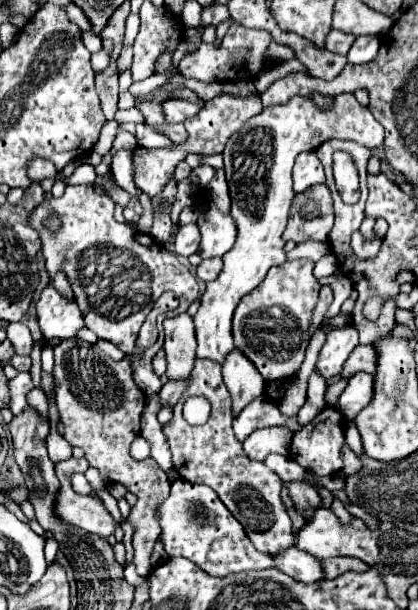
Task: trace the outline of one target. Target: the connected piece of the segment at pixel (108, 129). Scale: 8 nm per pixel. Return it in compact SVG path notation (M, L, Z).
M107 121L105 125L103 125L103 131L101 131L101 137L99 137L99 141L97 141L97 145L95 145L95 153L99 153L99 155L107 155L109 153L109 149L111 149L111 145L113 145L113 139L115 139L115 135L117 135L117 121Z

